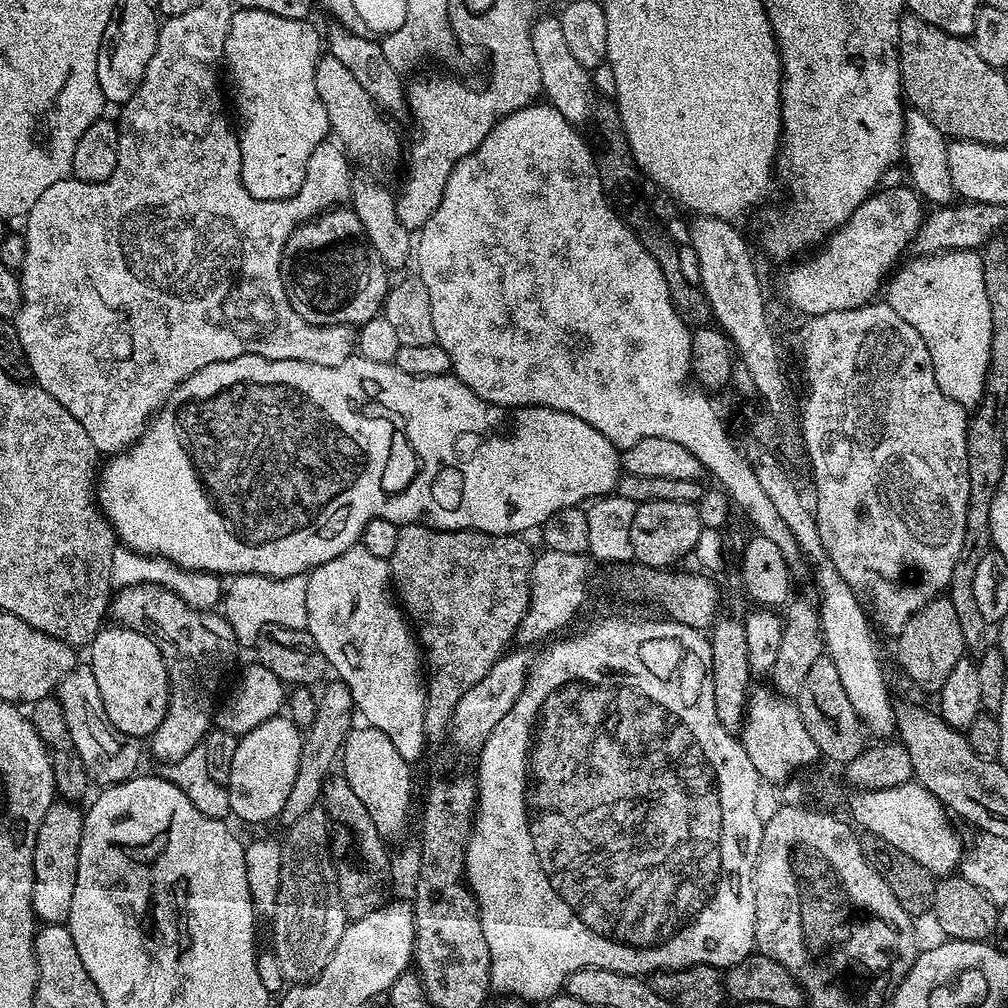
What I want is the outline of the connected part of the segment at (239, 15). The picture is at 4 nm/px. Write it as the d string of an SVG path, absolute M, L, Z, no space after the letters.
M236 8L230 18L223 63L227 79L228 76L232 79L236 116L240 119L238 139L242 182L248 193L259 200L289 200L298 194L306 178L310 154L314 154L316 147L330 136L326 106L322 106L322 98L318 98L316 85L316 63L322 55L322 32L308 23L307 19L282 18L281 15L270 14L268 10L249 8Z

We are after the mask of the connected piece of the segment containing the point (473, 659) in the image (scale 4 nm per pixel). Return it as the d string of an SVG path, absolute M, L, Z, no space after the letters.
M405 524L390 561L391 586L422 649L426 665L425 730L428 734L449 731L452 711L470 686L482 682L494 666L513 647L516 631L528 609L534 551L527 539L491 536L485 532L442 532L424 524Z

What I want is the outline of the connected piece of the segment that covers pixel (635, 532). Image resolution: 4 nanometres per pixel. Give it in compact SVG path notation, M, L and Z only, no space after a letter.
M646 502L636 505L634 522L630 526L630 546L637 565L646 568L671 569L684 555L691 553L696 547L701 530L700 510L696 504L686 502Z

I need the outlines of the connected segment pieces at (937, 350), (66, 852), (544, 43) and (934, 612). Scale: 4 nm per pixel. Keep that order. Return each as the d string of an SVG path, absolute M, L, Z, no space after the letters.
M956 250L917 257L908 265L905 263L887 281L886 303L892 307L894 314L898 314L898 318L902 318L902 322L914 326L922 342L926 342L934 378L942 394L958 402L965 410L975 409L984 396L992 333L990 300L986 298L981 253Z
M53 802L42 818L34 850L34 890L32 908L37 921L64 924L70 914L70 898L74 898L74 882L78 874L78 850L82 842L84 812L72 802Z
M545 14L536 21L532 28L532 49L542 78L543 99L573 126L588 124L594 107L592 80L588 77L591 75L589 69L575 61L574 54L570 54L570 46L566 46L566 37L562 35L559 15Z
M941 594L932 600L922 610L918 610L906 622L906 626L895 637L896 640L896 660L900 663L900 668L921 688L924 692L939 693L942 682L946 682L950 670L954 670L957 663L966 652L964 639L962 638L962 626L958 626L958 614L954 614L954 606L948 600L947 595Z

